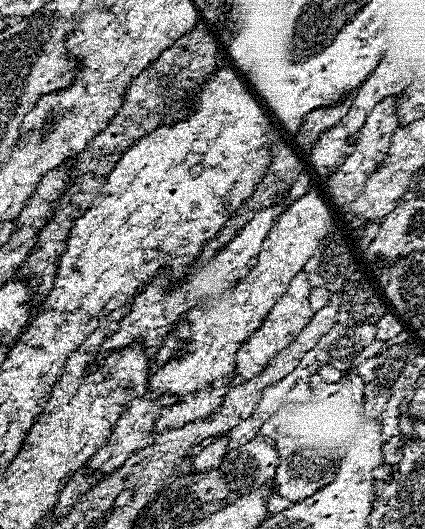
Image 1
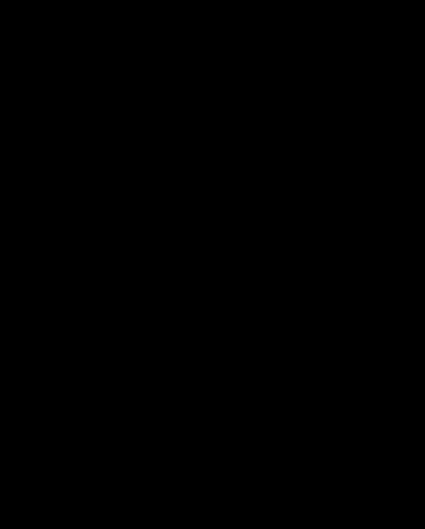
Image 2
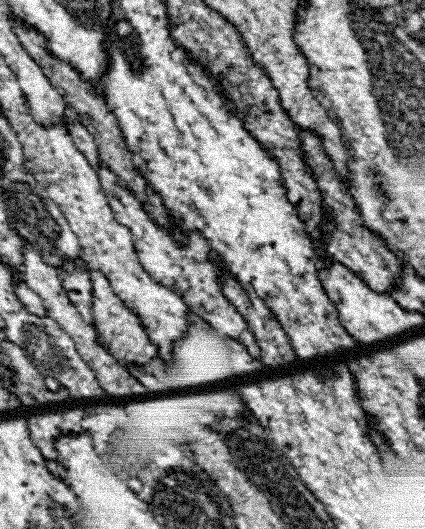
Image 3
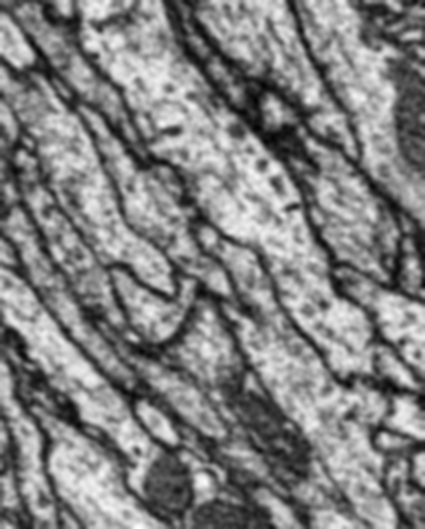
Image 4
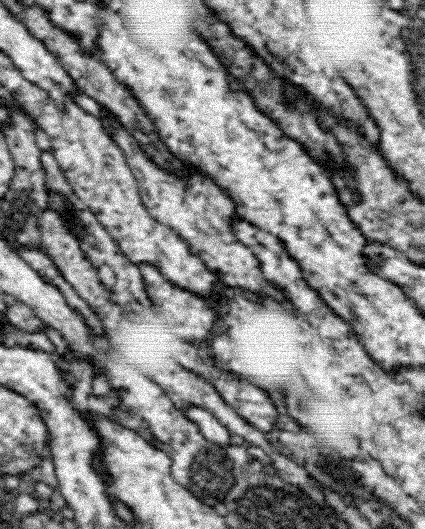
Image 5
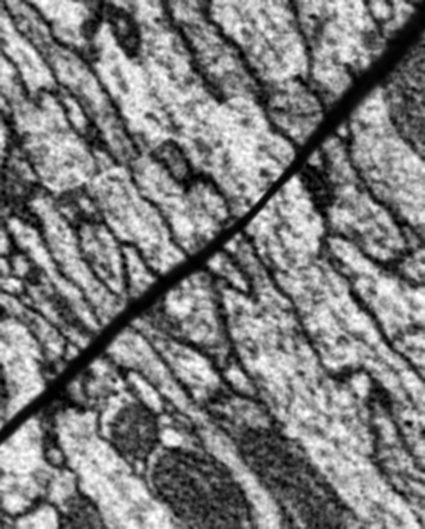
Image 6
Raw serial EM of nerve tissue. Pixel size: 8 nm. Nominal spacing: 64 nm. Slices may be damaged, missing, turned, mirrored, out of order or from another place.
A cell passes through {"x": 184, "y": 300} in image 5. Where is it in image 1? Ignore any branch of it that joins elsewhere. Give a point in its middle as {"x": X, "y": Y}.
{"x": 291, "y": 313}

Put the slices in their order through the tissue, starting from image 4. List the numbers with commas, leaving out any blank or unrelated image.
4, 5, 6, 3, 1

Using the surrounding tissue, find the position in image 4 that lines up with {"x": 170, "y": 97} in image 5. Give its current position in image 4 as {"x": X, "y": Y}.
{"x": 154, "y": 106}

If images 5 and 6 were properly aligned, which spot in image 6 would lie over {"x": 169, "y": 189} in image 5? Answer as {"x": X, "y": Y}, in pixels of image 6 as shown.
{"x": 163, "y": 170}

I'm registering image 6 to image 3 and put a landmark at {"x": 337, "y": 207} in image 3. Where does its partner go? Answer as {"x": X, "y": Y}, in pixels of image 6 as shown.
{"x": 347, "y": 190}

